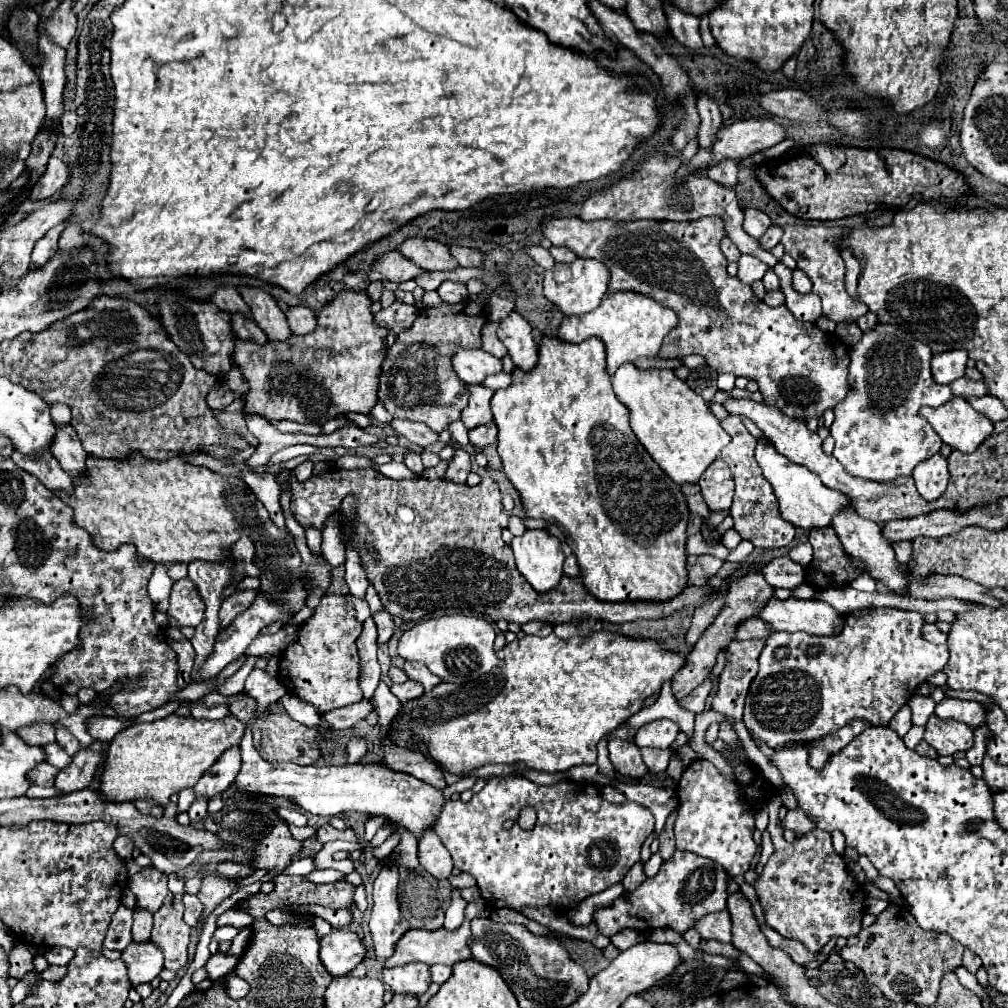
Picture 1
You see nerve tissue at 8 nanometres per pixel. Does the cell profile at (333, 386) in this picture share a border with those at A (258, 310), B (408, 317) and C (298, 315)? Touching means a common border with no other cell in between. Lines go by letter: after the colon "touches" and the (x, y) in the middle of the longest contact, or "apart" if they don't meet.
A: touches (280, 340)
B: touches (377, 325)
C: touches (310, 332)

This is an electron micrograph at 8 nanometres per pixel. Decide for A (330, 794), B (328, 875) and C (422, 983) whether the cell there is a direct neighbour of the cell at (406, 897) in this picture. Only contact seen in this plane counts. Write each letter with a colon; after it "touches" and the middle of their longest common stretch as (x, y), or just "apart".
A: touches (409, 831)
B: apart
C: apart

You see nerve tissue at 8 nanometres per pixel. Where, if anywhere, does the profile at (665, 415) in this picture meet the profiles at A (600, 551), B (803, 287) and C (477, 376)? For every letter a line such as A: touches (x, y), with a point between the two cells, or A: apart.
A: touches (637, 437)
B: apart
C: apart

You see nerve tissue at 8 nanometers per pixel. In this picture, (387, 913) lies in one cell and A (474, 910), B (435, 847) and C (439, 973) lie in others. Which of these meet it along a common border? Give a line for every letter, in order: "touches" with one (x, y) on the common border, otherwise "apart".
A: touches (395, 945)
B: apart
C: apart

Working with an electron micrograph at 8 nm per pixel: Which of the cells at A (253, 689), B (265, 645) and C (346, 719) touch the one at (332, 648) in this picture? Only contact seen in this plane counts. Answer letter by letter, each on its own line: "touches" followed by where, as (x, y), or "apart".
A: touches (282, 682)
B: touches (289, 641)
C: touches (342, 706)

